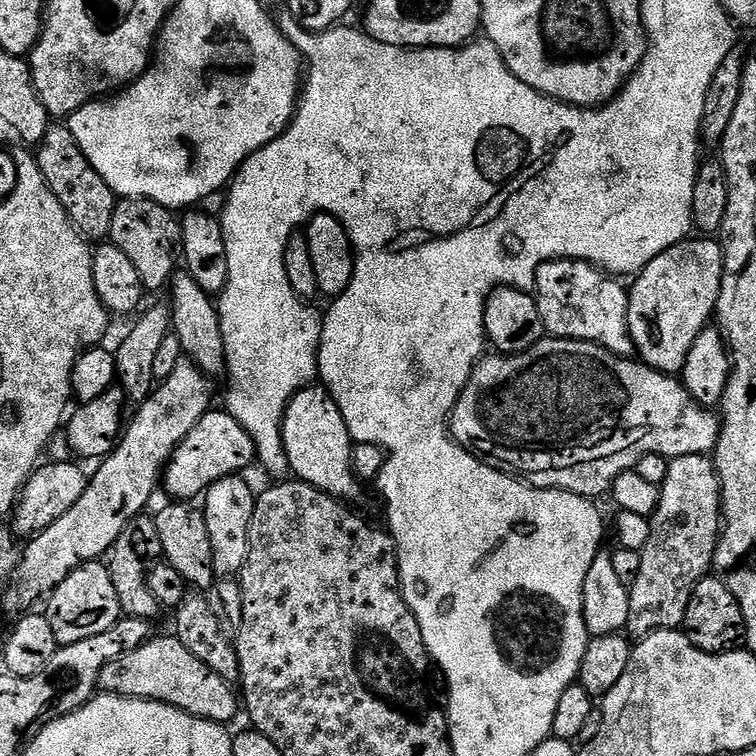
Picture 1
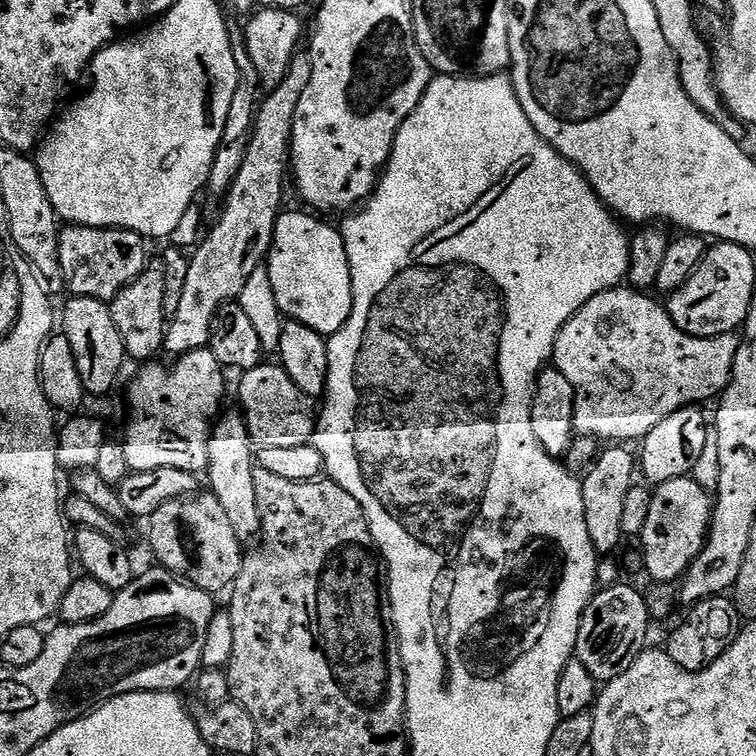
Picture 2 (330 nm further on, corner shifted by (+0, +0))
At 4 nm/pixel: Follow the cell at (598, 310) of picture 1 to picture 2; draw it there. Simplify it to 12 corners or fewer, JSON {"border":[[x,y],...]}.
{"border":[[627,286],[562,326],[576,432],[643,441],[728,387],[740,336]]}

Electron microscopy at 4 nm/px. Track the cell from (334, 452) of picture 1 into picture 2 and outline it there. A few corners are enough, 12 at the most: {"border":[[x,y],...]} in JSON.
{"border":[[279,363],[239,379],[253,445],[302,446],[318,419],[313,397]]}

